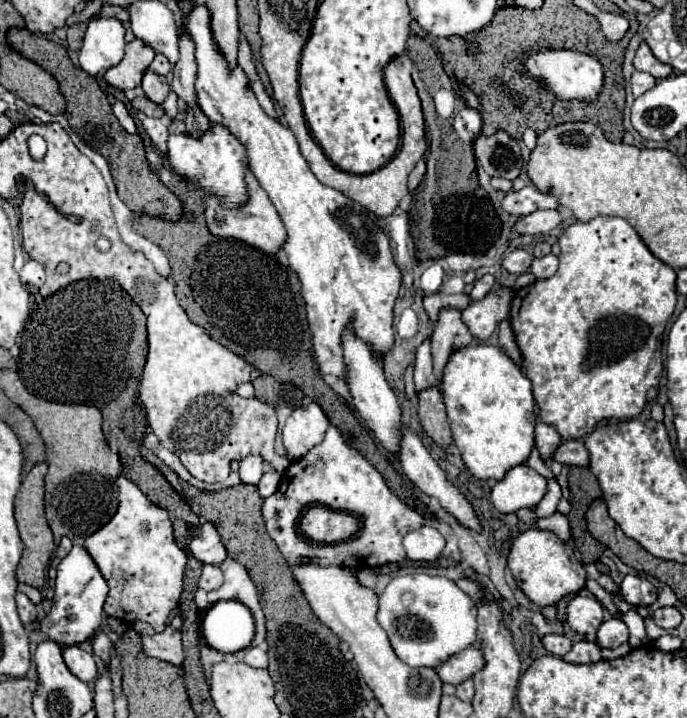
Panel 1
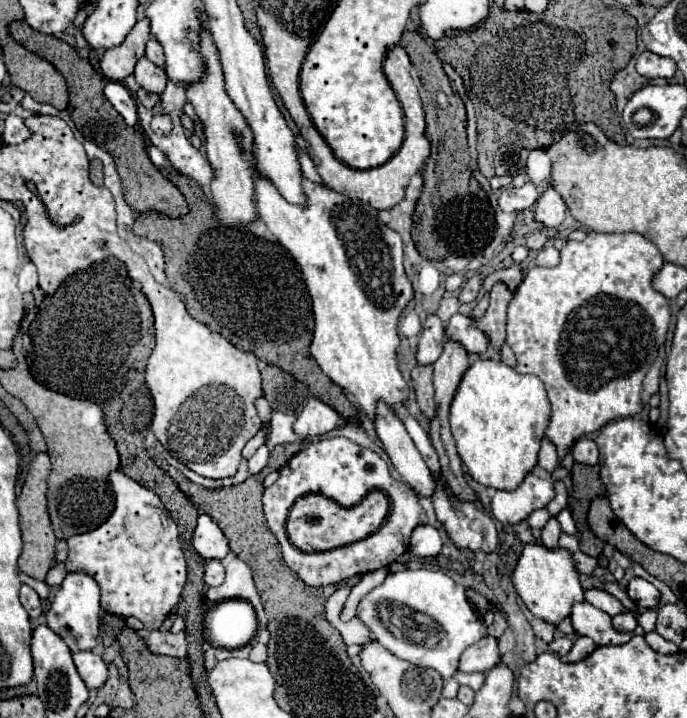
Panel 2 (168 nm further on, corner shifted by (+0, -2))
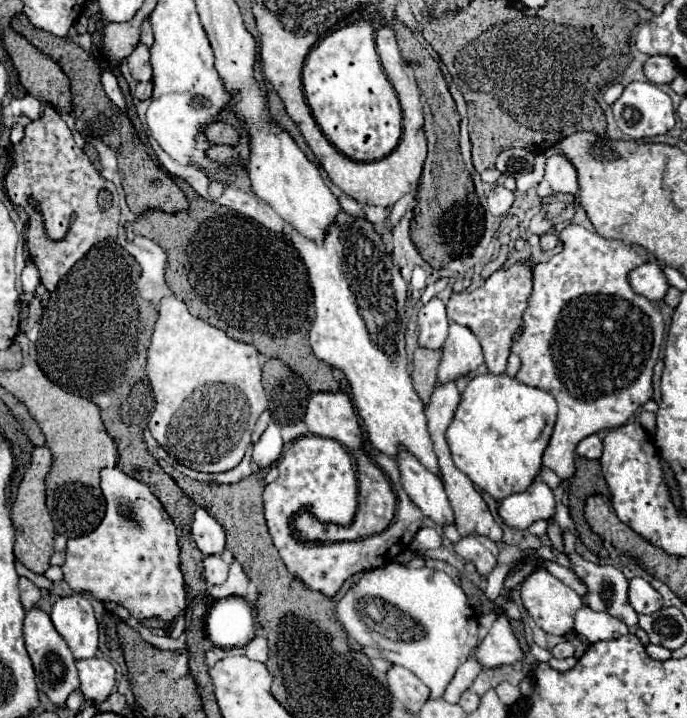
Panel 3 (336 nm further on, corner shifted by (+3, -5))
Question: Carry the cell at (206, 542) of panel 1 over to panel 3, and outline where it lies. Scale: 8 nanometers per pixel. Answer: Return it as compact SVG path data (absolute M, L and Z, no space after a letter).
M198 508L194 514L192 538L204 556L222 554L224 550L224 530L204 508Z

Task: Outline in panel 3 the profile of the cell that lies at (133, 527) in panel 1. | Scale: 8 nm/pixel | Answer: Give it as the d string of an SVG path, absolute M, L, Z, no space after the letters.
M104 468L100 472L100 486L106 500L106 514L94 532L68 540L66 562L62 566L66 584L74 592L92 594L102 604L114 602L124 606L138 622L152 616L162 618L164 622L172 622L174 616L184 612L186 608L186 592L180 570L180 550L174 522L148 486L130 478L120 468Z

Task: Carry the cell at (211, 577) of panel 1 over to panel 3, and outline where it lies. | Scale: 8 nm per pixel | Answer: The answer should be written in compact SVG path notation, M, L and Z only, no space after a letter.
M206 556L204 558L204 576L209 596L214 586L222 584L228 578L229 566L228 561L220 556Z

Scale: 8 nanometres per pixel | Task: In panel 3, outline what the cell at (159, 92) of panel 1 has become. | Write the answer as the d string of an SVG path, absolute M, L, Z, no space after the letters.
M138 44L138 48L128 58L130 74L136 82L148 82L152 80L152 66L150 66L150 50L144 44Z

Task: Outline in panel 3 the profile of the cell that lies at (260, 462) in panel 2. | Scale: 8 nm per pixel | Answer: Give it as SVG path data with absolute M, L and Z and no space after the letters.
M272 422L266 432L262 434L260 442L254 444L254 450L252 450L252 460L260 466L260 468L266 468L266 466L272 466L280 452L282 452L282 436L280 436L280 428Z

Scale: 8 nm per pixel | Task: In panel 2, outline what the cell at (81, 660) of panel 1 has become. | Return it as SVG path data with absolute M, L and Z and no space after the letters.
M81 651L81 653L75 653L73 659L75 659L75 667L77 667L81 679L85 681L85 685L89 689L99 689L107 683L109 669L99 655L95 655L91 651Z

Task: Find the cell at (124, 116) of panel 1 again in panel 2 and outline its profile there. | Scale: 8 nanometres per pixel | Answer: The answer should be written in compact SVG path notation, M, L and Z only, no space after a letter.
M107 81L105 85L105 97L111 101L111 105L123 115L127 125L137 125L137 107L135 99L129 93L129 89L121 81Z

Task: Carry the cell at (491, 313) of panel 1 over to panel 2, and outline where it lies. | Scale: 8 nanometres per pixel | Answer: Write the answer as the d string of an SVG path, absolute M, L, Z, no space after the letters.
M453 315L445 327L445 335L447 339L455 339L455 343L461 343L467 353L483 355L489 347L489 341L483 331L479 331L467 315Z

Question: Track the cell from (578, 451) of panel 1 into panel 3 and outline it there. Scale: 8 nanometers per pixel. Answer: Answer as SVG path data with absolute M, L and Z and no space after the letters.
M596 434L584 438L584 440L578 444L576 454L578 454L578 456L584 456L584 458L588 458L588 460L598 460L598 458L602 456L602 440L600 440Z

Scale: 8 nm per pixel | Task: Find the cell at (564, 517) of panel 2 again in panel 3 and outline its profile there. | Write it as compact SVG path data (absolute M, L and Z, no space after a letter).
M564 530L564 534L562 534L562 538L564 538L564 546L566 546L566 552L568 552L568 556L570 556L570 560L572 560L572 570L580 576L580 580L588 586L588 594L586 594L586 598L584 600L588 600L588 606L592 608L592 610L600 610L600 612L608 612L610 616L614 616L614 618L618 618L618 620L622 620L626 626L636 626L638 624L638 614L636 614L636 610L630 606L630 602L628 602L628 594L626 594L626 590L628 590L628 580L624 578L624 574L618 570L618 568L614 568L614 566L598 566L598 564L592 564L592 562L588 562L588 560L584 560L582 556L578 556L576 552L574 552L574 542L572 542L572 532L570 530Z

